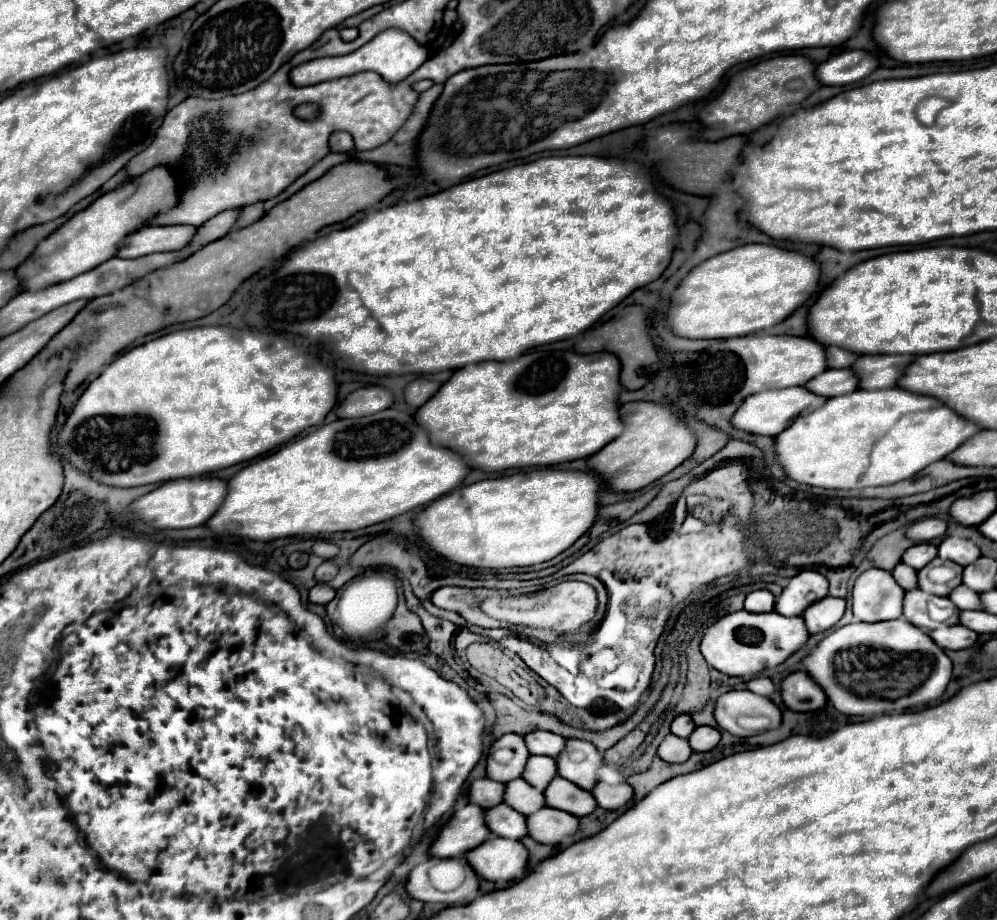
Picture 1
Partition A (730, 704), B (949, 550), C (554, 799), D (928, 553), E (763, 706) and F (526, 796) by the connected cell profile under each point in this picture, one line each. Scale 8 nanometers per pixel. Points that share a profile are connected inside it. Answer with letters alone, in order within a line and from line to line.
A E
B
C
D
F

